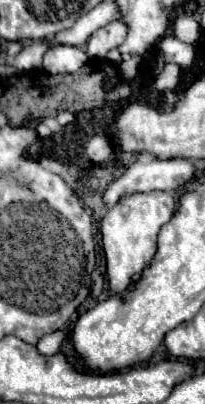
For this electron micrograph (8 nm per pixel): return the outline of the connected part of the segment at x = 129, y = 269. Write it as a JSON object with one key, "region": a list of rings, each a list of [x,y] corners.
{"region":[[[137,192],[123,196],[115,206],[109,208],[105,218],[101,220],[101,236],[103,236],[103,250],[107,260],[107,282],[111,294],[123,292],[129,284],[133,274],[139,274],[155,256],[157,234],[163,224],[171,220],[177,210],[177,202],[169,192]]]}

